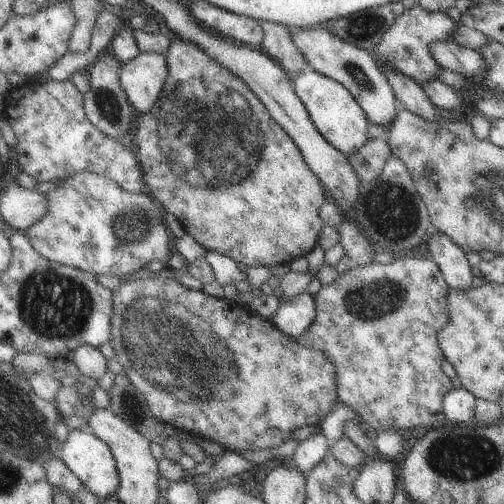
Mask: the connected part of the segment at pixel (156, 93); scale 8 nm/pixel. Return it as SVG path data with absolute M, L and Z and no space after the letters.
M141 52L130 62L121 65L120 82L122 88L127 94L129 104L141 115L151 111L152 107L158 102L168 78L167 55L160 53Z

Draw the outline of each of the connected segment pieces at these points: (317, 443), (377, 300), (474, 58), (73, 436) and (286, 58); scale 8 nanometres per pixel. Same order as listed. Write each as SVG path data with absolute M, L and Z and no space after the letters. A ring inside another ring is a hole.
M318 430L306 440L299 442L291 464L298 467L301 473L304 473L307 477L312 469L320 464L328 454L330 446L331 441L326 439L326 436Z
M411 254L403 255L403 256L396 256L396 258L393 258L393 260L389 264L382 264L382 263L376 263L376 262L370 262L367 265L359 265L358 267L354 267L346 271L344 274L339 275L338 278L334 282L331 282L330 284L322 286L322 288L315 294L315 307L316 307L316 316L314 317L314 320L312 321L312 324L302 333L300 336L297 336L295 339L303 346L308 347L309 349L320 351L324 356L332 362L332 364L335 366L336 370L338 370L338 376L337 376L337 397L339 398L339 402L342 402L342 404L345 404L346 406L349 406L354 410L354 412L357 414L357 419L363 423L365 426L367 426L371 430L381 430L388 427L394 427L395 429L402 429L404 431L410 431L414 428L438 428L440 424L447 424L446 418L445 418L445 412L443 411L443 396L449 391L453 389L452 383L450 382L450 379L443 371L440 369L440 364L436 364L434 360L444 360L444 354L442 347L439 345L437 334L439 333L439 330L443 328L443 326L446 326L448 324L449 319L449 312L447 307L447 294L449 293L449 288L447 286L447 282L444 280L442 271L440 268L438 268L438 265L432 261L428 260L428 258L415 258Z
M436 41L434 46L429 50L432 58L441 66L441 68L450 68L464 77L472 78L475 74L484 73L487 76L487 62L476 49L460 46L454 41Z
M86 428L70 430L59 451L64 464L81 480L83 486L87 486L96 496L108 498L117 491L119 474L112 449L92 431Z
M260 20L260 22L265 36L261 42L264 52L287 72L309 69L304 55L293 41L289 27L272 21Z

